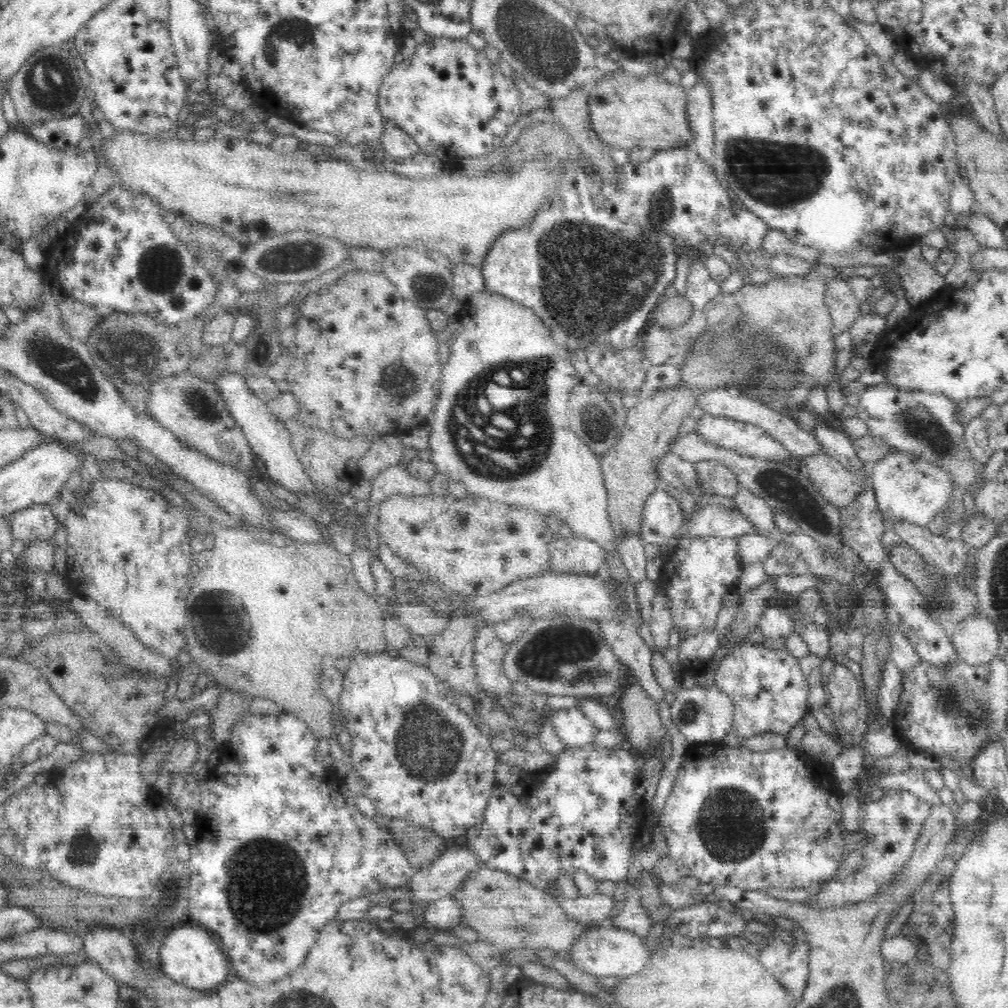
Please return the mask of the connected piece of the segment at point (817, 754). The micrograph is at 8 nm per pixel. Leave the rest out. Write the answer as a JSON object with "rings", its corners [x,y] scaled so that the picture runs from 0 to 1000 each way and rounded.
{"rings":[[[800,707],[794,716],[784,724],[781,739],[786,743],[798,745],[809,755],[824,758],[835,745],[826,729],[813,722],[807,707]]]}

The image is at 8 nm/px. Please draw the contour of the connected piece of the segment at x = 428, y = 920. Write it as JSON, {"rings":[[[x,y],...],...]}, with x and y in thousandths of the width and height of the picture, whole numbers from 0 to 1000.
{"rings":[[[440,890],[430,893],[419,903],[419,915],[426,925],[442,923],[445,919],[456,917],[458,913],[458,898],[450,890]]]}

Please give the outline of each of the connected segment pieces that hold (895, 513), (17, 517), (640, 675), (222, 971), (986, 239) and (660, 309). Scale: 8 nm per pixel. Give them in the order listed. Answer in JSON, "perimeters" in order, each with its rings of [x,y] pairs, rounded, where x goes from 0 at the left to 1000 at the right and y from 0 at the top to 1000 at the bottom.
{"perimeters":[[[[882,448],[871,456],[864,471],[865,485],[868,488],[871,506],[876,516],[882,514],[886,518],[901,517],[919,522],[921,518],[938,504],[940,495],[949,489],[947,478],[938,466],[925,462],[906,448]]],[[[51,499],[31,500],[10,512],[10,523],[14,536],[18,535],[24,542],[36,535],[50,535],[58,524],[58,515],[51,507]]],[[[623,611],[617,619],[609,616],[591,617],[603,641],[619,660],[627,664],[630,674],[643,689],[652,696],[661,692],[662,686],[655,681],[647,667],[646,656],[649,647],[633,629],[627,613]]],[[[185,917],[173,921],[159,940],[159,953],[163,965],[173,974],[188,981],[209,984],[214,983],[229,970],[229,954],[217,937],[210,933],[204,923],[194,917]]],[[[966,209],[954,220],[954,224],[962,228],[974,245],[999,247],[999,235],[996,229],[980,213]]],[[[671,292],[662,295],[648,306],[645,312],[645,323],[668,326],[680,320],[689,309],[687,301],[680,293]]]]}

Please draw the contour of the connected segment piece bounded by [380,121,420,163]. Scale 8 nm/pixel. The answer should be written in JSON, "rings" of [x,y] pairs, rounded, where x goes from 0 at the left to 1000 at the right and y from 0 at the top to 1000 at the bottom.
{"rings":[[[381,120],[381,131],[379,131],[378,143],[383,155],[392,162],[401,161],[403,156],[417,152],[413,141],[394,123]]]}

